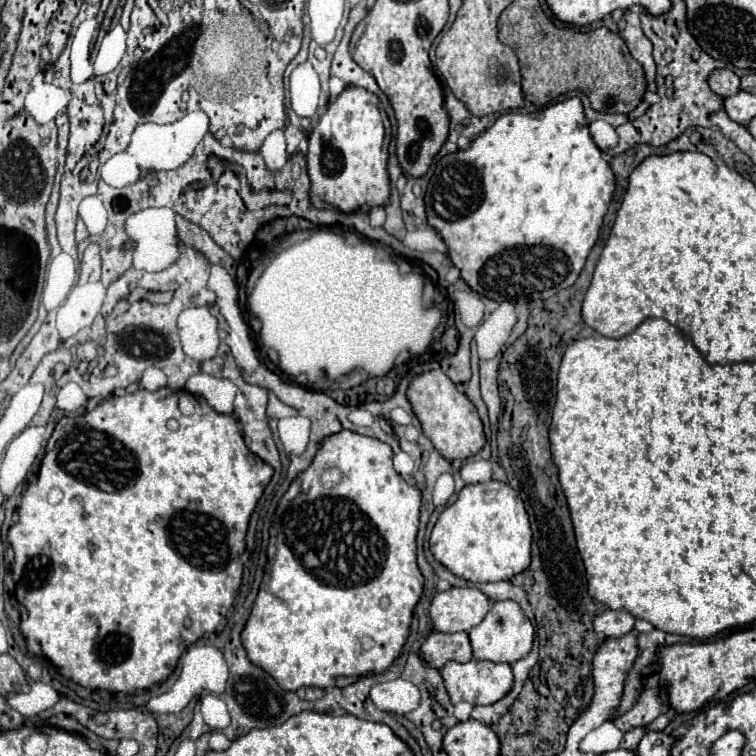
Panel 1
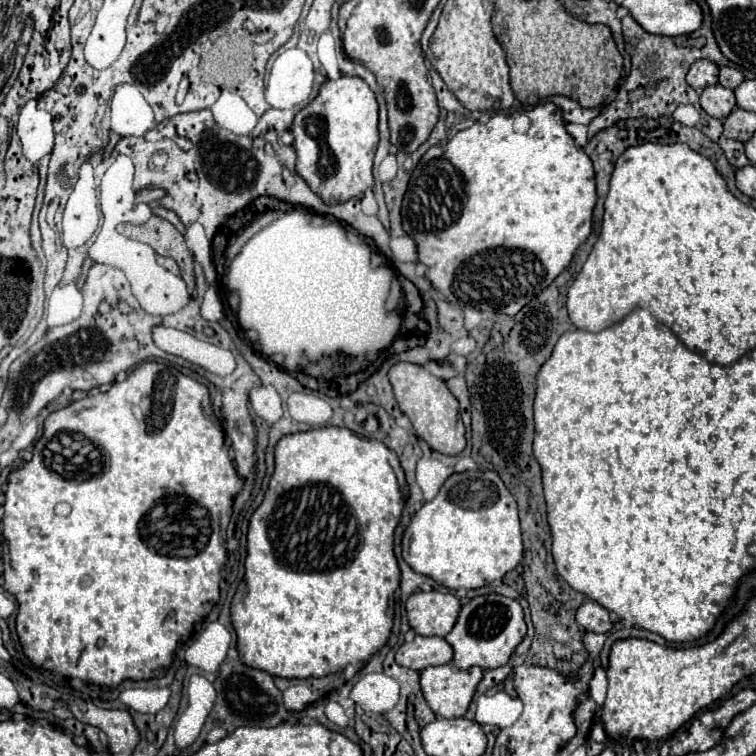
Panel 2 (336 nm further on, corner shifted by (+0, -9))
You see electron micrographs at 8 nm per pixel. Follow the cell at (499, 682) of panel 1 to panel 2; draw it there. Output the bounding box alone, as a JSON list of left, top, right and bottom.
[420,663,482,719]

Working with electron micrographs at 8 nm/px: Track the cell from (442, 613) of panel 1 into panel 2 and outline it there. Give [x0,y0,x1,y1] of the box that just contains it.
[406,591,462,637]

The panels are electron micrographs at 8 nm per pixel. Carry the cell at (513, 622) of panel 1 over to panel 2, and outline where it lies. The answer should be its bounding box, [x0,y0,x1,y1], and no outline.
[444,595,526,669]

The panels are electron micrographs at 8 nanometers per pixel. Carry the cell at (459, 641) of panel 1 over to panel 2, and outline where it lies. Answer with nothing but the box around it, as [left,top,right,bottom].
[396,635,454,671]

